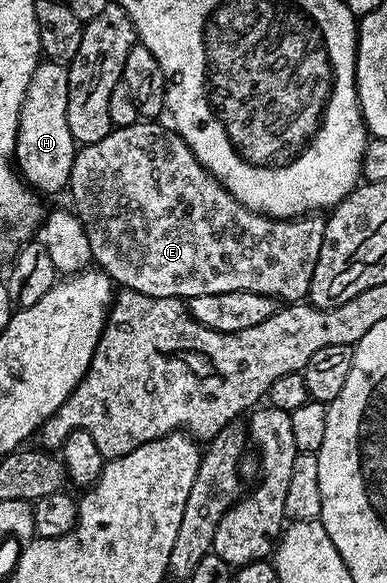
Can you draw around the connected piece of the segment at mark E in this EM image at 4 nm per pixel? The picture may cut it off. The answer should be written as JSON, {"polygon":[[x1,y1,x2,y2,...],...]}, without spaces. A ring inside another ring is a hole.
{"polygon":[[138,122,131,126,114,128,107,138,99,138,99,142,87,144,77,149,77,156,71,166,71,178,67,189,73,195,72,211,76,212,81,223,85,225,85,233,91,242,93,264,105,272,114,285,130,288,139,294,147,294,151,298,188,298,199,294,227,294,228,292,254,292,264,296,272,296,281,302,301,302,308,297,311,286,311,274,315,274,315,262,319,262,319,250,323,250,323,234,325,220,317,214,306,214,292,218,266,216,246,204,241,204,221,185,214,176,195,158,195,154,187,146,187,142,172,127,157,124,161,122]]}

